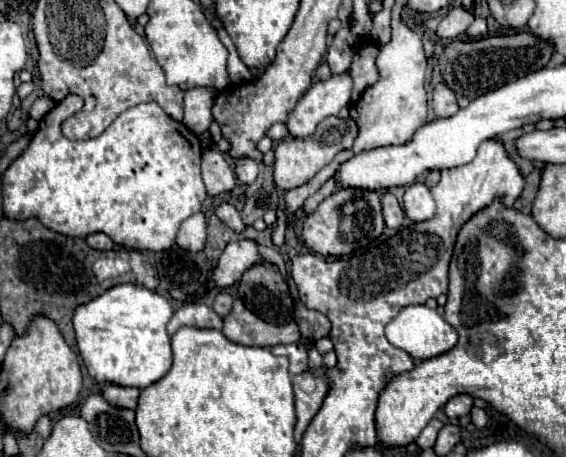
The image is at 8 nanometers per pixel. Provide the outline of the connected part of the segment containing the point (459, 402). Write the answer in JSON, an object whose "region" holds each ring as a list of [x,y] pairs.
{"region":[[[455,395],[455,397],[451,397],[445,403],[443,411],[445,411],[445,415],[449,419],[459,419],[459,417],[469,415],[471,413],[471,407],[473,407],[473,397],[471,395]]]}

